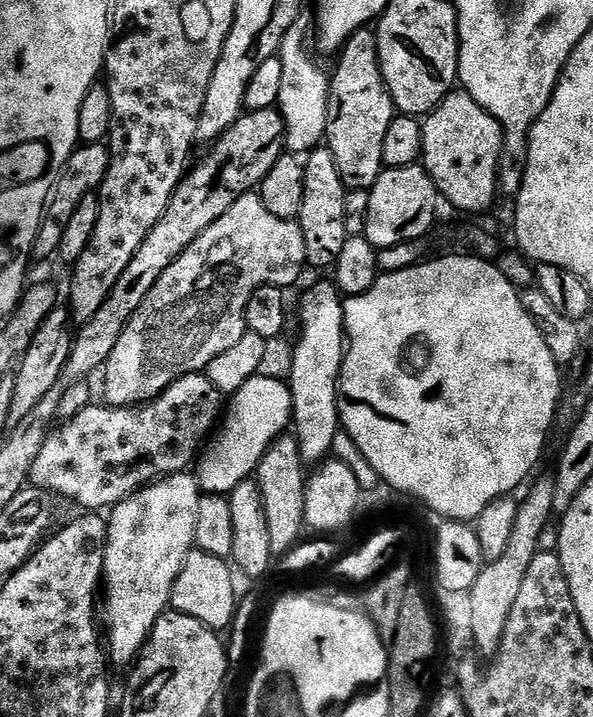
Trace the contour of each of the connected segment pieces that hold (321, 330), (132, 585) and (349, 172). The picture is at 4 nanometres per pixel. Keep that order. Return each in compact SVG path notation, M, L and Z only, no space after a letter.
M335 283L316 284L312 293L304 300L304 309L300 312L300 341L296 344L296 353L292 356L292 418L294 435L305 465L316 466L329 459L334 438L340 431L340 371L344 365L346 351L346 329L344 326L344 306L341 293Z
M182 471L163 480L157 480L154 484L149 484L142 491L135 492L129 500L116 505L107 517L108 553L104 559L102 584L106 592L108 588L106 648L113 665L128 663L131 665L143 653L152 627L158 622L163 612L169 611L174 582L186 558L194 551L202 489L199 479L195 475L188 475L192 474Z
M371 31L357 32L343 49L336 80L334 76L334 96L340 99L340 105L337 108L335 105L326 144L332 149L332 157L340 167L345 185L352 190L371 190L384 173L386 136L398 115L396 103L380 69L376 39Z

